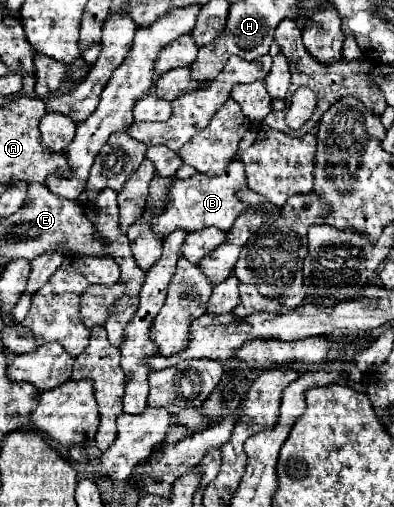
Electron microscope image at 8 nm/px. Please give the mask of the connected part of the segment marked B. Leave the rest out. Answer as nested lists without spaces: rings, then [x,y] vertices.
[[[234,160],[228,164],[226,172],[220,176],[204,176],[204,174],[194,174],[192,178],[186,180],[174,180],[170,188],[170,202],[158,218],[152,220],[152,228],[158,238],[164,238],[166,234],[174,232],[176,228],[184,228],[188,232],[202,230],[206,226],[216,226],[222,232],[228,232],[234,224],[234,220],[246,212],[246,204],[238,198],[238,192],[246,186],[246,172],[242,166],[242,160]]]

